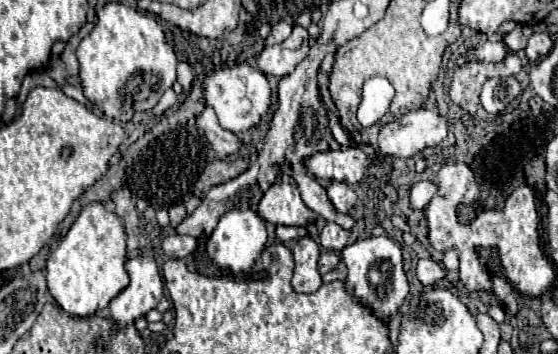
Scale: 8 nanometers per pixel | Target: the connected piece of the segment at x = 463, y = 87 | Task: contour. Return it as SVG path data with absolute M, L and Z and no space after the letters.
M509 54L509 58L497 64L469 60L461 68L457 68L453 74L453 84L449 92L451 100L467 112L465 120L469 122L475 116L475 110L479 106L479 92L481 92L483 82L489 76L500 76L501 78L515 76L521 69L521 60L517 54Z

